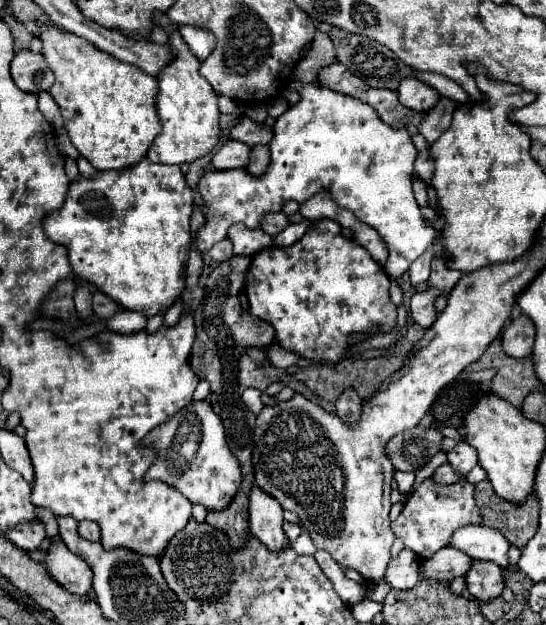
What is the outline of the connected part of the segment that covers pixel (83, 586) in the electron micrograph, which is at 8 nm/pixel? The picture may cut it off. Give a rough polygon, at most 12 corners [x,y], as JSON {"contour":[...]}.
{"contour":[[41,508],[37,520],[51,540],[43,562],[67,592],[91,590],[91,568],[59,538],[55,514]]}

